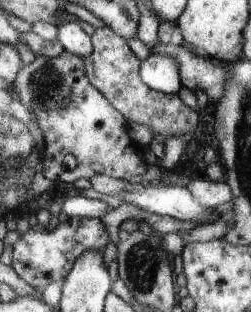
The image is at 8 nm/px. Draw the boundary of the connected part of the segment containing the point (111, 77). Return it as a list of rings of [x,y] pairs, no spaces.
[[[107,27],[95,29],[91,36],[94,51],[82,60],[85,62],[86,75],[90,83],[99,92],[110,99],[119,112],[127,120],[141,124],[149,128],[154,135],[179,138],[187,132],[195,132],[199,122],[198,112],[188,107],[178,94],[161,93],[151,89],[142,80],[142,64],[139,58],[131,51],[127,41],[117,36],[113,30]]]

